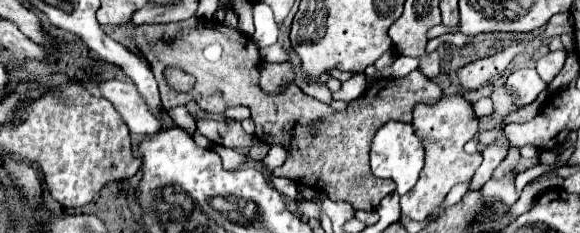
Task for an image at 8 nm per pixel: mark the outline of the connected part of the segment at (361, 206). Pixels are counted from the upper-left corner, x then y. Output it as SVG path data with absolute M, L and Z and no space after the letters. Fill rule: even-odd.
M203 22L203 26L191 28L191 34L183 36L175 48L153 44L147 52L143 48L141 52L151 62L165 110L185 106L189 100L195 100L199 108L213 114L223 114L231 106L247 106L257 126L259 142L281 144L287 150L287 162L273 170L275 176L291 178L293 182L315 188L317 192L327 192L331 200L345 200L353 204L355 210L375 210L379 202L395 190L395 184L393 180L383 180L369 172L369 144L373 142L373 132L389 120L411 122L413 106L417 102L431 104L441 96L441 88L419 70L397 80L379 78L365 90L363 96L353 100L347 110L335 112L329 104L307 96L295 84L287 86L277 96L265 94L259 88L259 54L257 60L249 58L249 52L259 52L255 48L255 42L241 36L239 30L233 30L221 22ZM165 66L179 66L193 74L197 78L197 86L187 94L171 90L161 74ZM219 90L221 96L215 94ZM317 116L323 116L323 124L315 130L315 134L309 134L307 124L311 124Z

